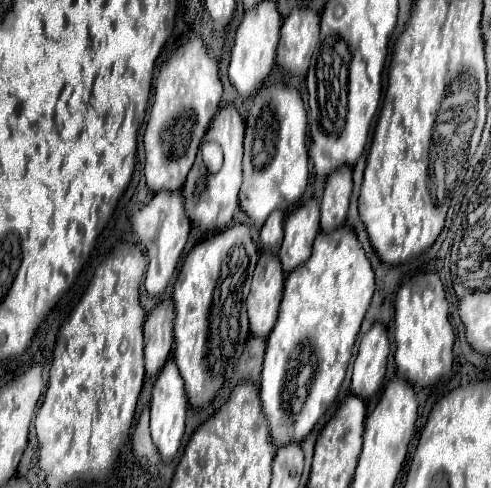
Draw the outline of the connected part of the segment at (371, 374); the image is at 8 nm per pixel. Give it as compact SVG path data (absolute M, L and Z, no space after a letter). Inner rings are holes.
M375 323L369 333L361 337L359 353L353 363L353 393L361 399L369 399L381 391L385 371L387 371L387 357L391 345L381 323Z

